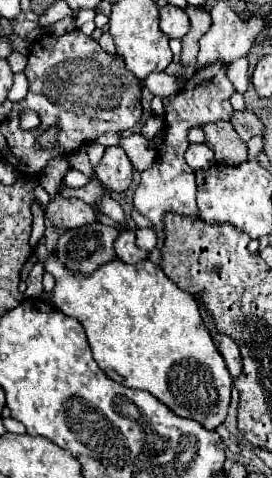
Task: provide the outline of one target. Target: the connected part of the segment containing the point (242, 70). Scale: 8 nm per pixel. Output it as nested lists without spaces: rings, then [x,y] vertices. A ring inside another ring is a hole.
[[[245,56],[229,64],[229,74],[227,74],[227,76],[229,76],[229,80],[233,82],[233,86],[235,86],[235,90],[237,90],[239,94],[245,94],[247,88],[249,88],[247,70],[249,70],[249,62],[247,62]]]

